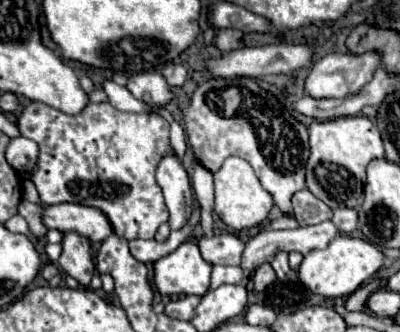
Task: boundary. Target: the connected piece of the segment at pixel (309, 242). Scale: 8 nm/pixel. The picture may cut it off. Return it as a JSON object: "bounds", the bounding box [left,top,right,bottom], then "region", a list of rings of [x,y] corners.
{"bounds":[240,221,340,271],"region":[[[332,221],[294,231],[260,231],[246,243],[240,267],[244,271],[254,271],[260,263],[272,261],[278,251],[300,251],[306,255],[312,249],[324,249],[336,235],[340,235],[340,231]]]}

